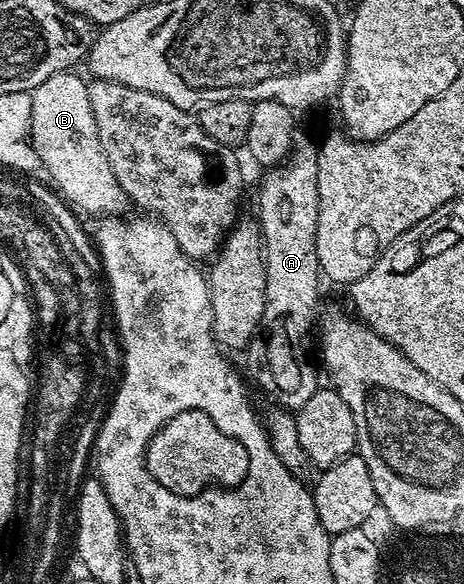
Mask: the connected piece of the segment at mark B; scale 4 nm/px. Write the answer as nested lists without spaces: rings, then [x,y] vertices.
[[[74,70],[53,73],[53,77],[48,77],[35,87],[38,92],[35,95],[35,145],[56,182],[59,182],[67,195],[74,198],[74,208],[80,212],[88,211],[94,217],[119,217],[129,207],[129,200],[117,177],[113,177],[105,149],[101,149],[101,133],[97,133],[97,117],[93,117],[93,105],[89,101],[88,80],[75,74],[79,73]]]

